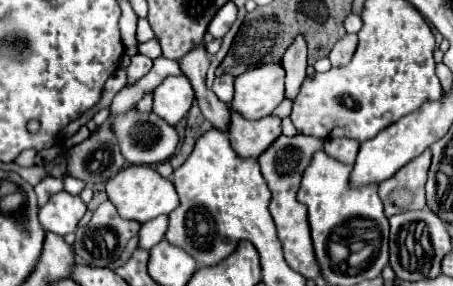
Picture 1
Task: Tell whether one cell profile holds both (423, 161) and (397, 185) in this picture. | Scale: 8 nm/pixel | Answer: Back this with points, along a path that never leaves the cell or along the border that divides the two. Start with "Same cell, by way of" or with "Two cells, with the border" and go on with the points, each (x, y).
Same cell, by way of (405, 170)

